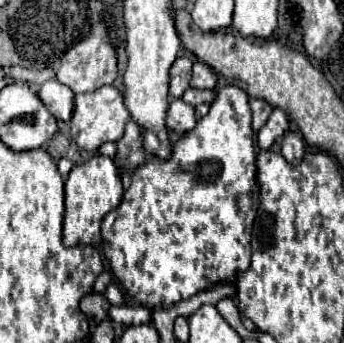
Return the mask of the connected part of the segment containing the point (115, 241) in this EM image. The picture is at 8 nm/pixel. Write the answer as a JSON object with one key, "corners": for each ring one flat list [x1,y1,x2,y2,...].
{"corners":[[226,85,226,87,218,87,216,91,216,99,212,101,212,107,208,111,208,115,204,115,204,119,198,121,198,125,186,133,178,143,172,145,172,157,170,159,158,159,158,157,148,157,148,161,138,167,132,173,132,185,130,189,126,189,122,203,112,209,102,223,102,251,104,257,116,277,116,281,120,283,122,289,126,289,126,293,134,299,138,299,142,305,152,307,168,307,172,303,190,299,192,295,196,295,202,289,212,287,214,283,222,283,222,281,234,281,238,271,246,271,250,267,250,231,252,231,252,223,256,217,256,207,258,207,258,185,256,185,256,153,254,153,254,131,252,131,252,113,250,113,250,105,248,105,248,95,244,89,236,87,236,85]]}

